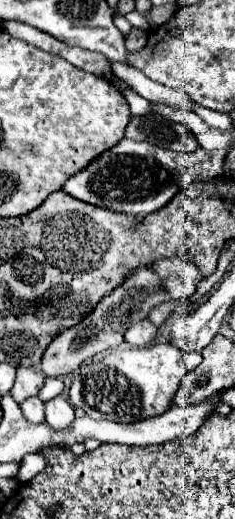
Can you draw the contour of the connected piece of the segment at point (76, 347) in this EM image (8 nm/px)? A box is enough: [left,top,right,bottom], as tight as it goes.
[41,259,201,377]

